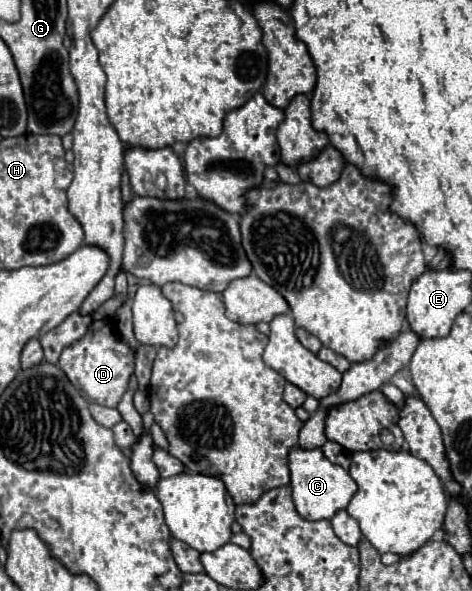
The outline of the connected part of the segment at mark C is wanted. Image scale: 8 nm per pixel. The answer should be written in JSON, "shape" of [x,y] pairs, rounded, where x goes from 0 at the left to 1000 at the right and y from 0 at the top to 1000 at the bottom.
{"shape":[[[640,756],[614,760],[610,790],[614,790],[614,821],[627,865],[653,882],[703,878],[712,865],[737,858],[742,844],[758,827],[737,797],[729,797],[720,787],[699,783],[686,773],[682,760],[640,760]]]}

